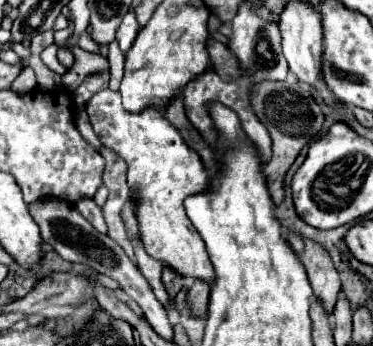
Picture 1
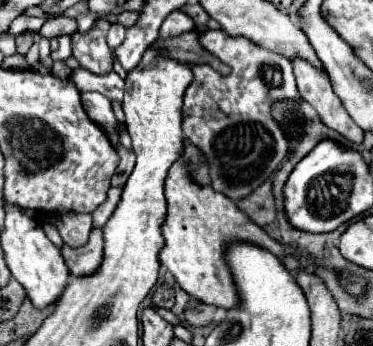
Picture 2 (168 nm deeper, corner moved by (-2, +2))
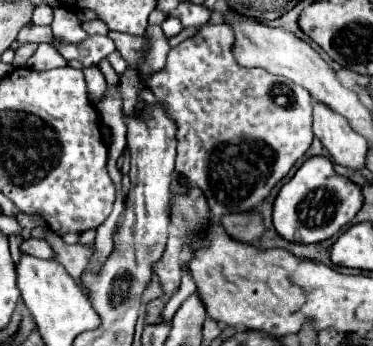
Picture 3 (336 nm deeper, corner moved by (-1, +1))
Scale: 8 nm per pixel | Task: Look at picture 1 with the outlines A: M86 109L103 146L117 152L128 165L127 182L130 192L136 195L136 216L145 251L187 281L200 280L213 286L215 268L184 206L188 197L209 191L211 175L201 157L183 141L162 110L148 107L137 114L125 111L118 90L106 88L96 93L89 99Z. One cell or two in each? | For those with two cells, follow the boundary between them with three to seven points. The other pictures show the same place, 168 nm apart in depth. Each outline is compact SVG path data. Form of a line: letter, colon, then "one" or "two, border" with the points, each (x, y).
A: one

